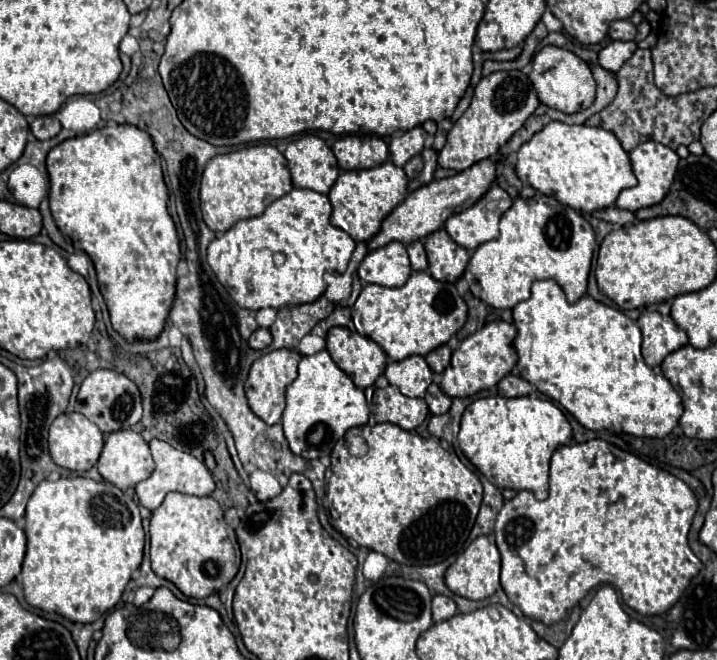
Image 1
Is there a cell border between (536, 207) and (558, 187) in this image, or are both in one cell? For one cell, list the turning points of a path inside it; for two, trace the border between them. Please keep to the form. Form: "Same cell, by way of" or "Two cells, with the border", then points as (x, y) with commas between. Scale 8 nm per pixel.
Two cells, with the border (538, 194), (555, 197), (558, 201), (563, 202), (564, 205), (572, 206), (572, 209), (576, 209), (576, 211), (583, 214)

